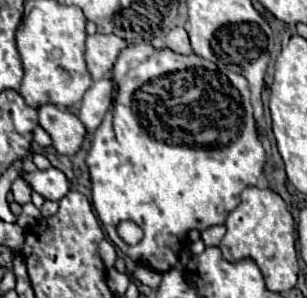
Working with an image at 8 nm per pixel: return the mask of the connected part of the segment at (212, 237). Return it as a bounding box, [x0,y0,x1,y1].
[201,225,225,247]

